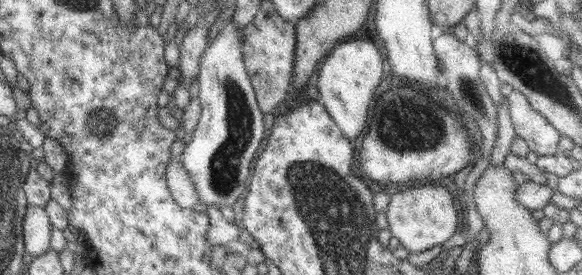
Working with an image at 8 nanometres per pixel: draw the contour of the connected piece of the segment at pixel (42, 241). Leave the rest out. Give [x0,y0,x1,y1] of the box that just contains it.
[22,205,51,256]

